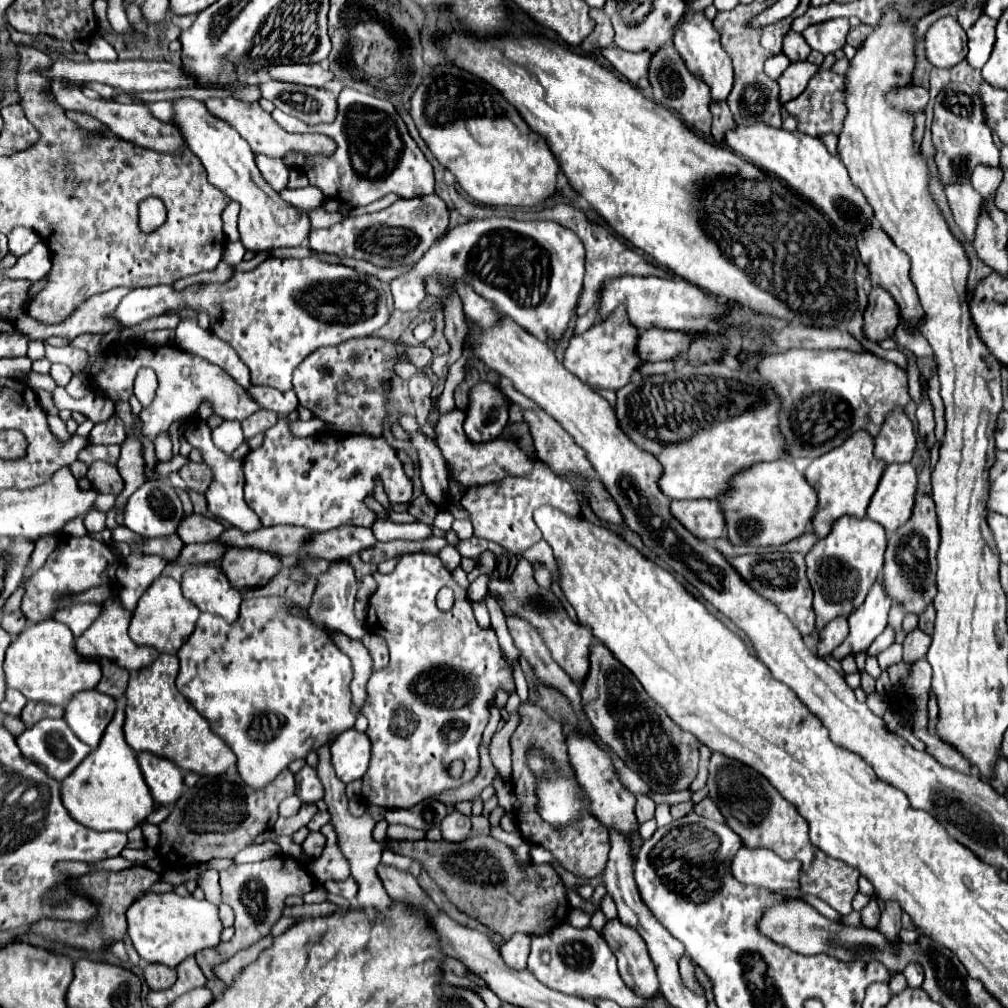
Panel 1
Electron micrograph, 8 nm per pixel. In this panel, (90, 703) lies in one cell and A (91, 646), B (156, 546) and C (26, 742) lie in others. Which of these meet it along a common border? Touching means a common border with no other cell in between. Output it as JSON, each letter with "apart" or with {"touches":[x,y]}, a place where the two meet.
{"A":"apart","B":"apart","C":{"touches":[76,734]}}

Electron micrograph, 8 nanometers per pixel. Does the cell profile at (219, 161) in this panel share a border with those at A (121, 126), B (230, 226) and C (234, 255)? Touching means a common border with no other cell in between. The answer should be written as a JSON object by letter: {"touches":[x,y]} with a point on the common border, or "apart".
{"A":{"touches":[179,133]},"B":{"touches":[238,216]},"C":{"touches":[243,244]}}

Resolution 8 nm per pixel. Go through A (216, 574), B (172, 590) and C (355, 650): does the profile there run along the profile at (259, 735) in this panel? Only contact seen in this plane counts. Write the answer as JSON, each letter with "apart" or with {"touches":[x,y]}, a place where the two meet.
{"A":{"touches":[223,618]},"B":{"touches":[190,635]},"C":{"touches":[350,662]}}

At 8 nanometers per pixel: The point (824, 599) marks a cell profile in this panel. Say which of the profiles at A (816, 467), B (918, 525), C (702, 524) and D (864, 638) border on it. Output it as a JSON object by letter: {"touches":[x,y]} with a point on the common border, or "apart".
{"A":{"touches":[838,519]},"B":{"touches":[884,555]},"C":"apart","D":{"touches":[865,598]}}

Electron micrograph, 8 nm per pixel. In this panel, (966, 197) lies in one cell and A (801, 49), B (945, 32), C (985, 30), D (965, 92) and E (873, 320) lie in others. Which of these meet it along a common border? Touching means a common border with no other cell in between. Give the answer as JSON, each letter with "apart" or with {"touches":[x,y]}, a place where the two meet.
{"A":"apart","B":"apart","C":"apart","D":{"touches":[957,181]},"E":"apart"}

